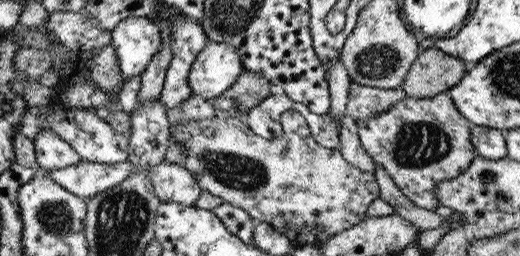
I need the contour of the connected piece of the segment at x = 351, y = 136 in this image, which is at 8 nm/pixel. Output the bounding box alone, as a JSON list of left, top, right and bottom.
[338,116,376,173]

